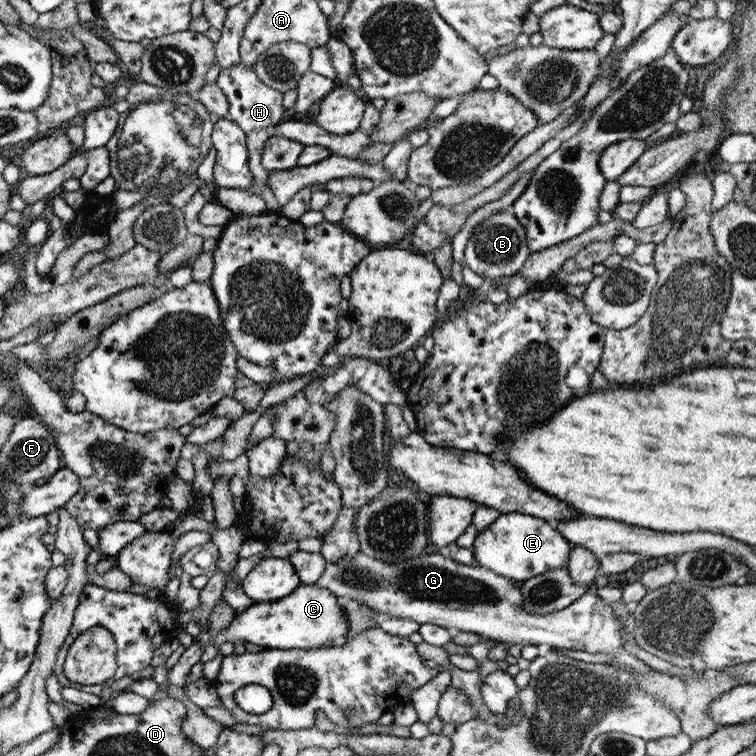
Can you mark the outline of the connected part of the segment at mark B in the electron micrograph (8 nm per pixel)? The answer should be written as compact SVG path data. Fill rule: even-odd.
M505 208L485 218L471 229L464 248L463 266L467 266L469 270L475 272L475 276L484 281L486 278L492 279L514 274L522 265L523 258L529 253L523 227L511 210Z

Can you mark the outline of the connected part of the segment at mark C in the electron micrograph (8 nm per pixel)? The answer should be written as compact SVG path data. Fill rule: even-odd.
M299 584L286 597L271 602L253 602L245 610L235 612L234 617L226 627L211 635L210 642L215 647L219 647L223 642L234 644L251 642L251 644L256 644L264 650L318 649L331 647L333 641L337 642L341 637L344 637L347 629L346 616L334 594L331 594L327 589L319 588L315 584Z

